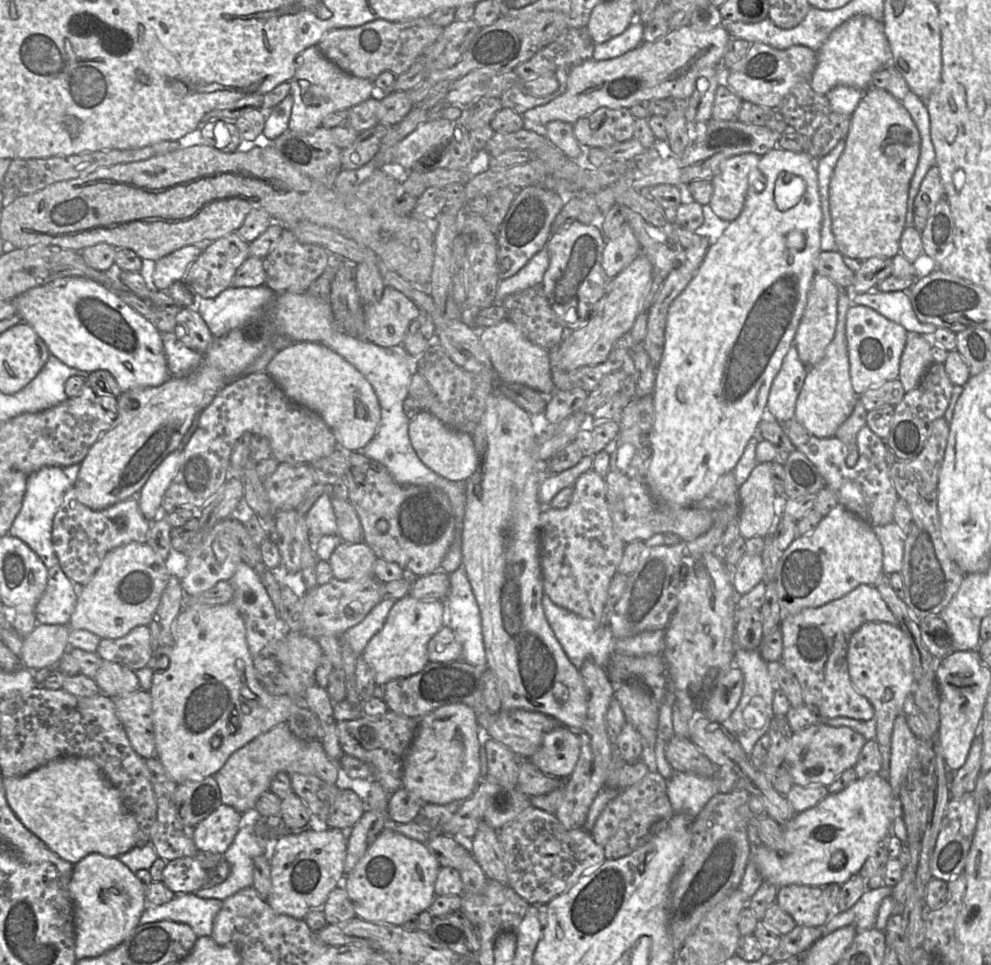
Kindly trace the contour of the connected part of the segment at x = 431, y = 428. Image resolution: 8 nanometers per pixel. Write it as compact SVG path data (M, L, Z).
M421 410L410 420L409 438L420 460L448 480L466 481L476 470L477 454L472 436L446 426L428 410Z

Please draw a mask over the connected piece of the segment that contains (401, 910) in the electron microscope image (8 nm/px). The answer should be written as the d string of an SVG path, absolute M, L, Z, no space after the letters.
M385 827L353 870L345 876L344 888L359 918L401 926L427 911L435 897L435 881L441 865L427 844Z

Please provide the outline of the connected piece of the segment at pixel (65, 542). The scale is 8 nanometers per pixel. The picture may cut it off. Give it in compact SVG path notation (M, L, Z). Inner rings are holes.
M72 487L65 493L54 517L53 549L65 575L77 587L82 587L91 580L108 552L130 542L147 543L151 523L141 513L137 497L103 510L92 510L78 500L75 488Z

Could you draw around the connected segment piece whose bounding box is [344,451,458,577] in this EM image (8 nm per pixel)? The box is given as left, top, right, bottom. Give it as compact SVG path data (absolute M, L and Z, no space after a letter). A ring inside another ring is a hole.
M362 451L347 453L348 468L344 479L348 486L348 499L363 529L363 541L377 557L396 562L407 575L419 577L440 570L458 533L448 496L433 486L399 484L383 464L366 457ZM379 520L389 523L386 533L377 529Z

